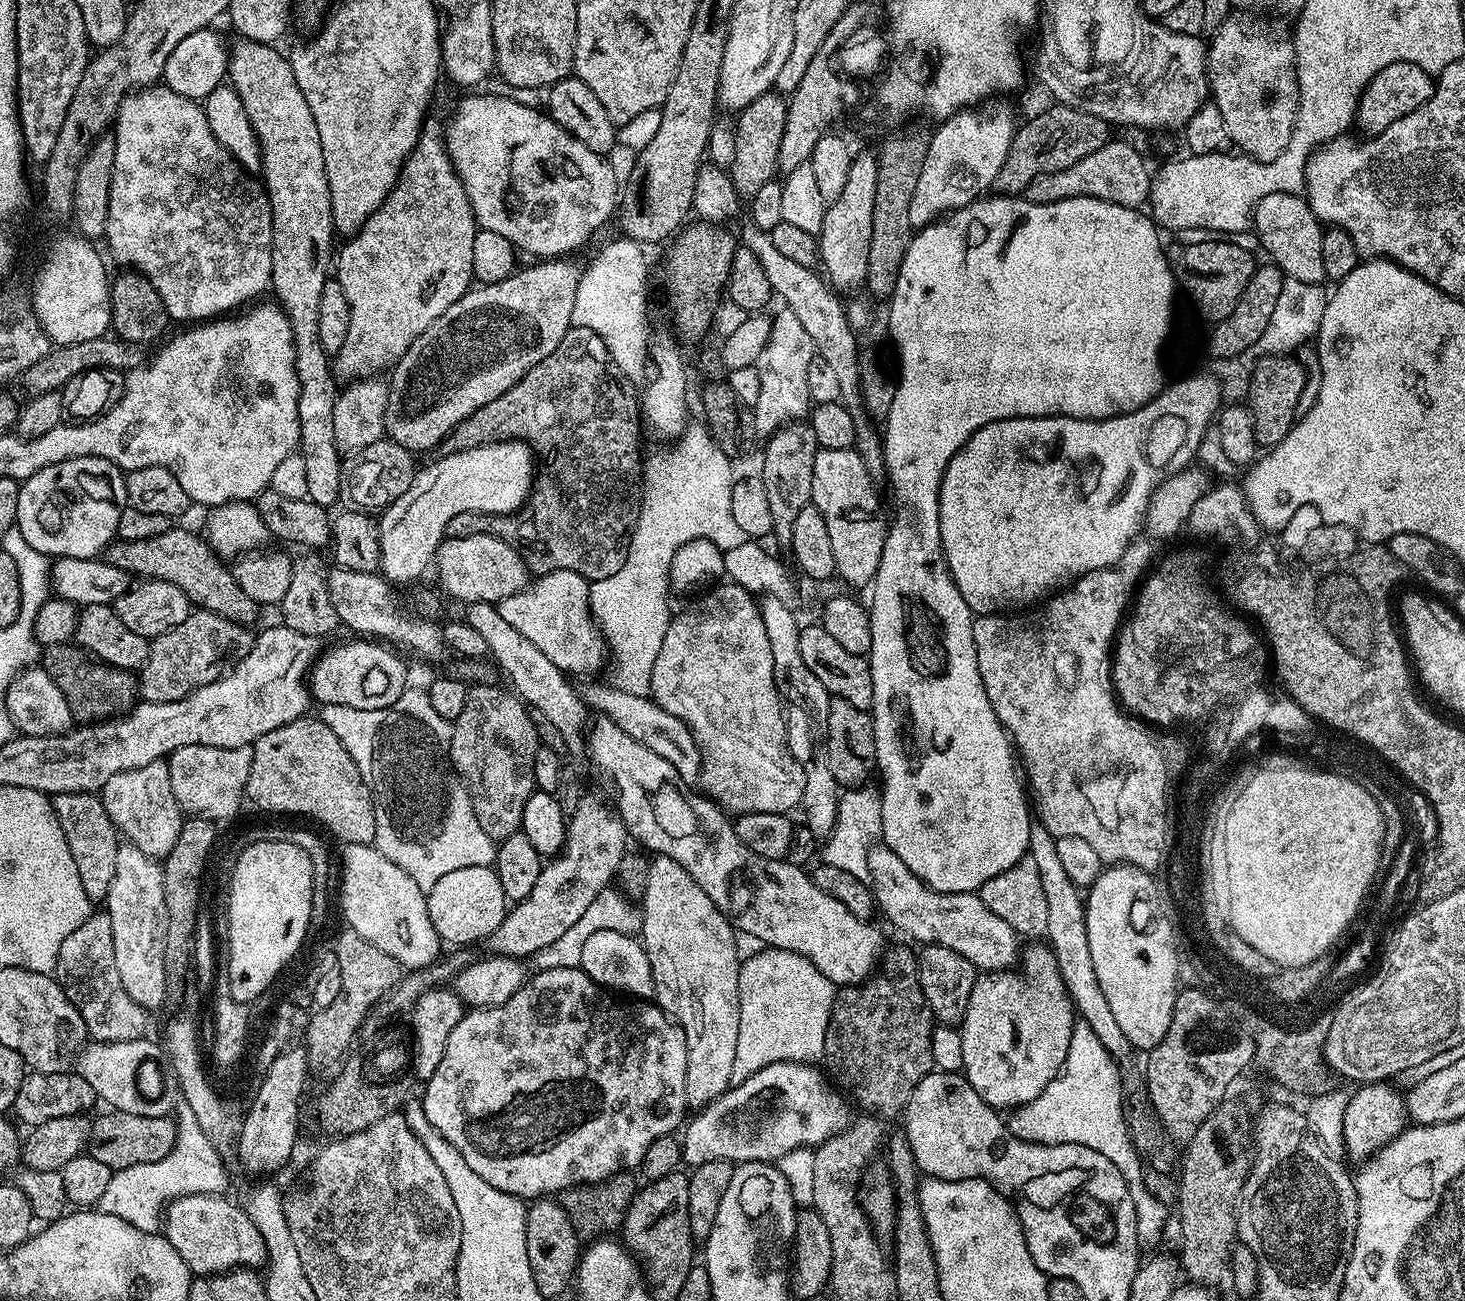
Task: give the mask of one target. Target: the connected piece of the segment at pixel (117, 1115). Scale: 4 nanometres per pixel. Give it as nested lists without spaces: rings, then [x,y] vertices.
[[[115,1110],[105,1111],[105,1116],[92,1120],[92,1134],[90,1137],[90,1154],[98,1158],[112,1169],[138,1166],[146,1162],[158,1162],[158,1158],[166,1158],[176,1141],[176,1121],[168,1116],[143,1116],[142,1114],[126,1114]]]

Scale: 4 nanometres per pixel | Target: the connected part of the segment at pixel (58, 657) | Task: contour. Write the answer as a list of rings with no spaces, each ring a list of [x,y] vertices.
[[[75,643],[50,645],[42,652],[42,667],[50,678],[54,678],[54,686],[62,690],[66,698],[66,706],[70,706],[70,714],[77,725],[99,724],[102,720],[111,720],[132,711],[138,703],[138,680],[131,671],[114,668],[105,664],[91,655],[85,654]]]

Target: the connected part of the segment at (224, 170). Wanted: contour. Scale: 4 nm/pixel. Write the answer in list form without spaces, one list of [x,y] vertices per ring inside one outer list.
[[[153,86],[133,91],[124,97],[114,117],[114,174],[110,178],[110,208],[106,214],[106,230],[103,239],[118,263],[140,272],[158,290],[169,317],[188,322],[208,322],[223,317],[231,308],[239,309],[255,301],[259,292],[268,292],[272,282],[272,207],[268,204],[268,193],[264,185],[249,174],[240,161],[216,141],[214,130],[210,130],[207,111],[197,101],[186,98],[167,86]]]

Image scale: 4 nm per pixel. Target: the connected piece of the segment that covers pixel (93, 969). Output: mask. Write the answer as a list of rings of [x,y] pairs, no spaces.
[[[96,910],[91,916],[62,942],[62,950],[58,950],[58,962],[56,963],[55,978],[62,986],[66,998],[82,1014],[82,1022],[86,1022],[88,1035],[93,1041],[109,1044],[110,1042],[126,1042],[138,1040],[145,1035],[144,1027],[148,1024],[149,1013],[122,986],[122,974],[118,974],[118,962],[114,962],[114,934],[110,930],[110,918],[107,911]]]

